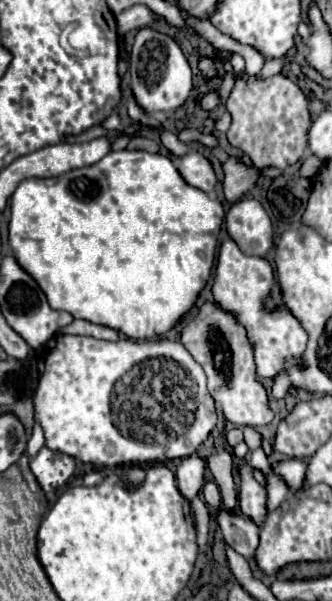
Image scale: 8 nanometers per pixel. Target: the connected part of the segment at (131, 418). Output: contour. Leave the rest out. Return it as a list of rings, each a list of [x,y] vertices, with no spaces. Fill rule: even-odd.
[[[54,335],[38,351],[38,389],[34,397],[36,421],[40,421],[46,445],[96,467],[148,463],[190,457],[216,427],[214,399],[206,387],[206,373],[180,341],[154,339],[114,343],[94,337]]]

